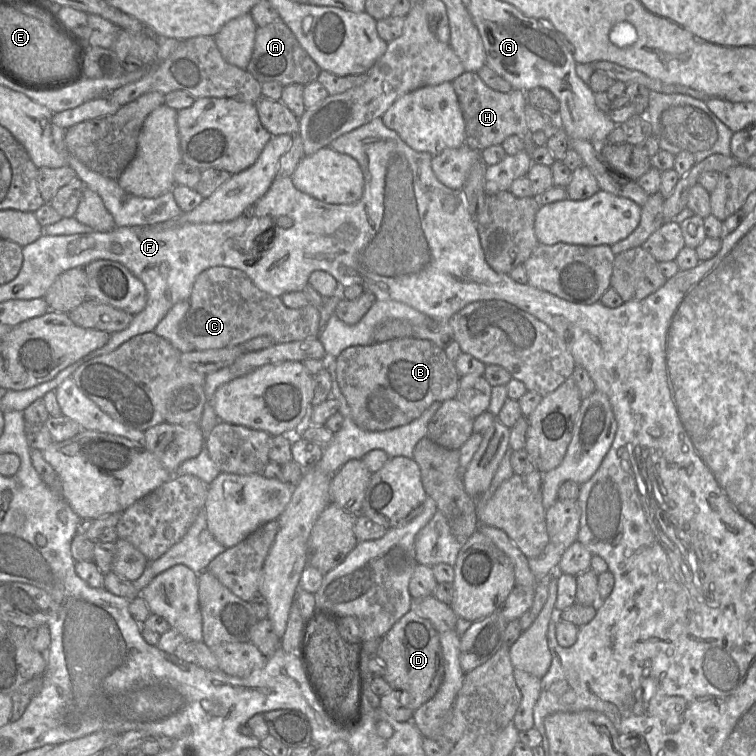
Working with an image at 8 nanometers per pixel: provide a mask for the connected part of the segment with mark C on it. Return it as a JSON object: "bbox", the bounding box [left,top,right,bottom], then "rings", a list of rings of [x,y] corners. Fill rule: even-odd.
{"bbox":[180,266,321,351],"rings":[[[214,266],[203,271],[195,280],[189,303],[189,310],[180,323],[180,335],[198,351],[242,347],[245,342],[258,336],[269,336],[275,344],[290,343],[318,338],[321,332],[319,308],[312,304],[298,309],[288,308],[281,297],[271,296],[257,288],[243,271],[226,266]]]}

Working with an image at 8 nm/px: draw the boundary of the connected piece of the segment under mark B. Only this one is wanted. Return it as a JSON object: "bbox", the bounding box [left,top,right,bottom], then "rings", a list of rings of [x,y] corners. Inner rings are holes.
{"bbox":[335,338,460,431],"rings":[[[398,338],[345,349],[335,359],[338,386],[355,424],[366,431],[385,431],[411,423],[433,403],[454,399],[460,376],[444,350],[419,338]]]}

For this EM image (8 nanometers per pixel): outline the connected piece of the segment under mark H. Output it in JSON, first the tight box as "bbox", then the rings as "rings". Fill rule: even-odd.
{"bbox":[452,71,529,152],"rings":[[[465,71],[452,81],[453,88],[458,98],[459,106],[464,119],[465,145],[478,152],[492,145],[501,145],[511,135],[524,137],[529,135],[525,106],[527,104],[526,93],[518,89],[509,92],[500,92],[487,86],[476,72]]]}

